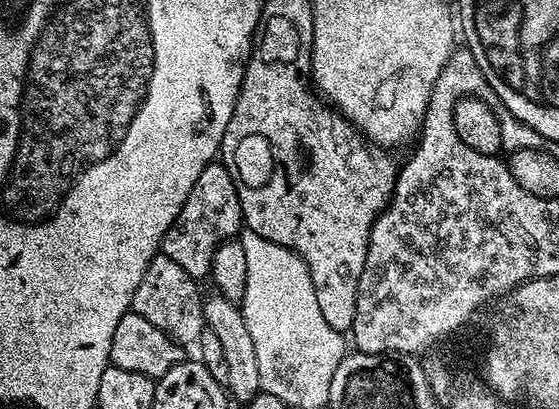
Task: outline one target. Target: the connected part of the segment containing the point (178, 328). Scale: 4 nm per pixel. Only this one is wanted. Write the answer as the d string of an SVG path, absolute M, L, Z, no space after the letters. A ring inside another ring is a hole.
M161 254L152 258L148 270L144 270L144 278L140 278L140 286L136 286L136 294L130 307L140 318L152 322L156 330L170 337L175 344L189 346L201 341L203 332L207 331L204 318L204 292L198 289L199 281L190 276L172 262L172 258Z

